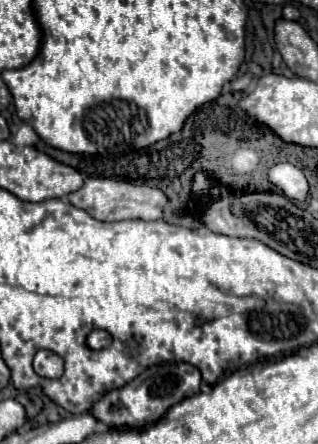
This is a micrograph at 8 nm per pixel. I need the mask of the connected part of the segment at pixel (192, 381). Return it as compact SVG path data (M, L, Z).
M158 363L148 367L144 373L140 373L134 381L124 385L122 389L108 391L100 401L96 401L90 409L94 417L98 417L108 427L142 427L150 421L156 421L162 417L174 403L198 393L202 387L202 375L200 371L190 363Z

